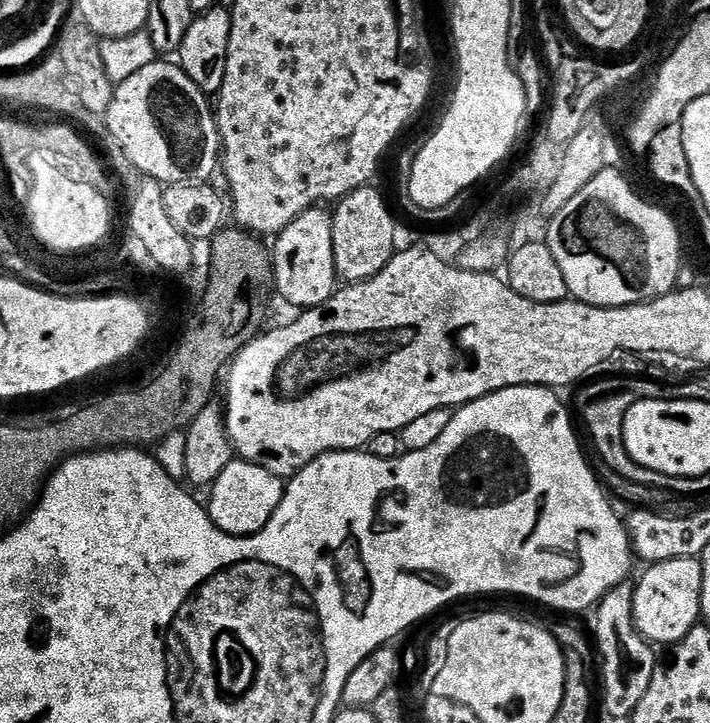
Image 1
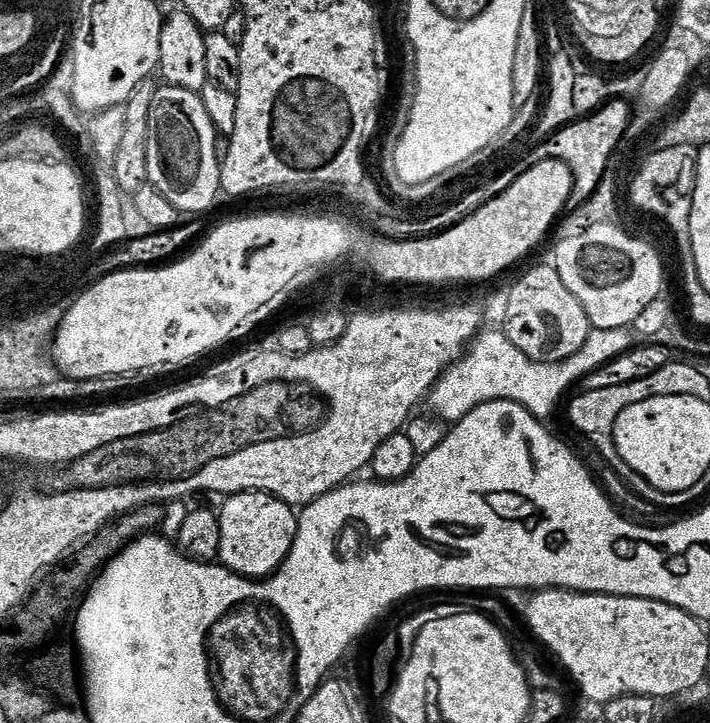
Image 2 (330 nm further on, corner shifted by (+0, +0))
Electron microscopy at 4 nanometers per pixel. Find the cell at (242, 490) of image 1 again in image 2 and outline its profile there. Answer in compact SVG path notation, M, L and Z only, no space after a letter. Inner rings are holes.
M237 492L235 496L223 501L224 509L219 509L222 542L220 543L219 563L248 580L263 580L265 576L273 576L286 562L290 554L290 546L294 546L298 512L293 505L282 502L277 496L265 492Z

